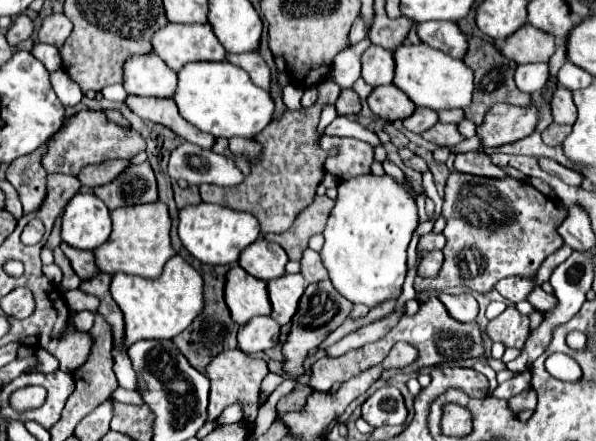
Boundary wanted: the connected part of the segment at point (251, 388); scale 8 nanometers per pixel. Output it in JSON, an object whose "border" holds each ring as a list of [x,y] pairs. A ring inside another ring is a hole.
{"border":[[[233,349],[233,351],[225,351],[225,353],[217,355],[207,365],[207,377],[211,379],[207,421],[215,421],[225,407],[239,403],[243,407],[243,419],[253,423],[257,419],[259,409],[265,405],[265,401],[261,399],[261,381],[265,375],[267,375],[267,363],[263,359],[245,355],[241,349]]]}

